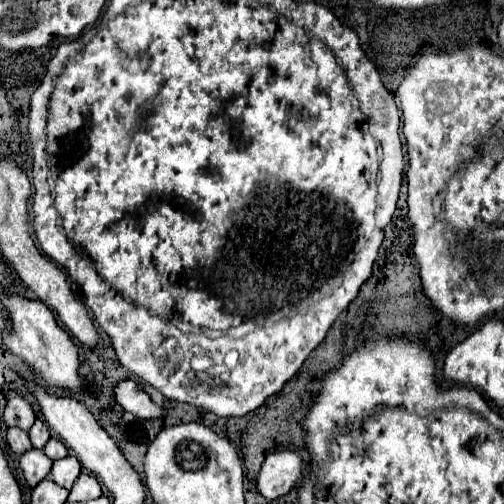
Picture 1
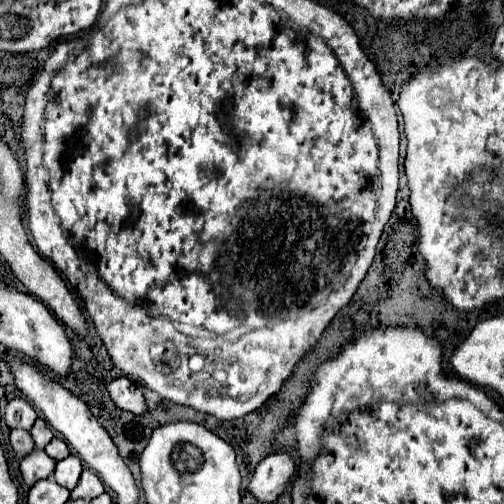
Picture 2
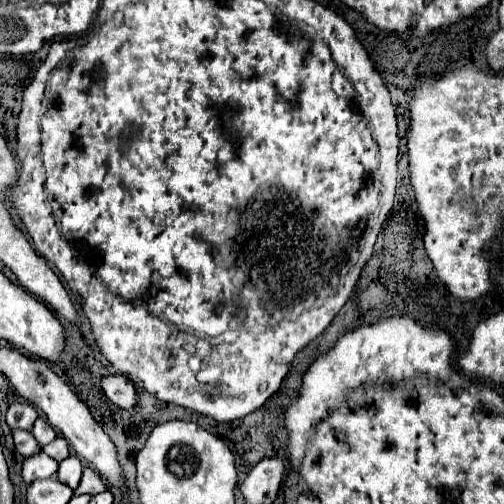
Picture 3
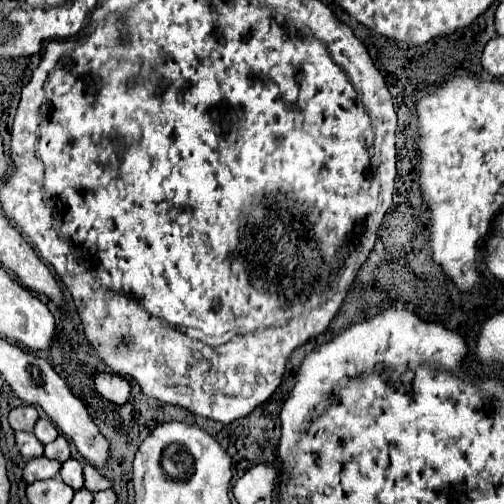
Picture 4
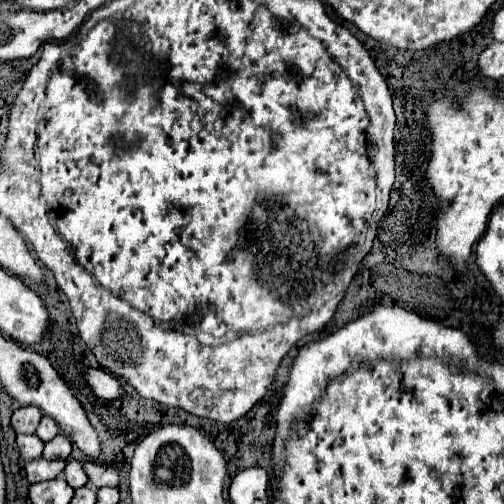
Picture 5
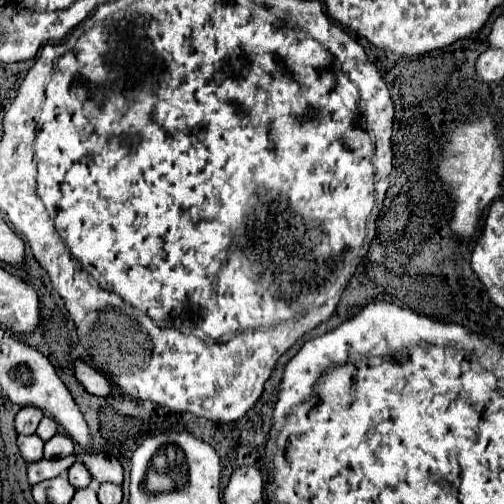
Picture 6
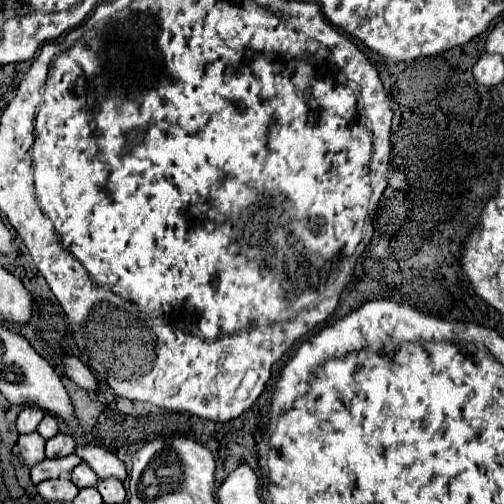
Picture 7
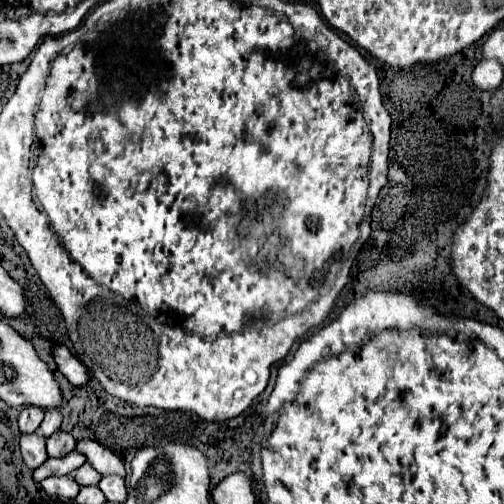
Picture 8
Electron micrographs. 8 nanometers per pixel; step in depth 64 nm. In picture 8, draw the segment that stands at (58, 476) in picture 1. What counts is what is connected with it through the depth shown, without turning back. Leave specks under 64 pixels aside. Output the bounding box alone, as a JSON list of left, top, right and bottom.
[74,464,100,486]

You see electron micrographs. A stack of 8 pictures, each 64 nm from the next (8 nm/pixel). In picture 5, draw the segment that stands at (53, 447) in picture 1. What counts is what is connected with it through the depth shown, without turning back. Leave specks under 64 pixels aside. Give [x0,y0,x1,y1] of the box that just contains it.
[44,434,72,460]

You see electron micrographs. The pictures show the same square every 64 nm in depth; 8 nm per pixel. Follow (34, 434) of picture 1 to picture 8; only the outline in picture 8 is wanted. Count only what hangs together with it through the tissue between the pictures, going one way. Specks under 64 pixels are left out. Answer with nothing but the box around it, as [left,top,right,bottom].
[40,410,62,438]

